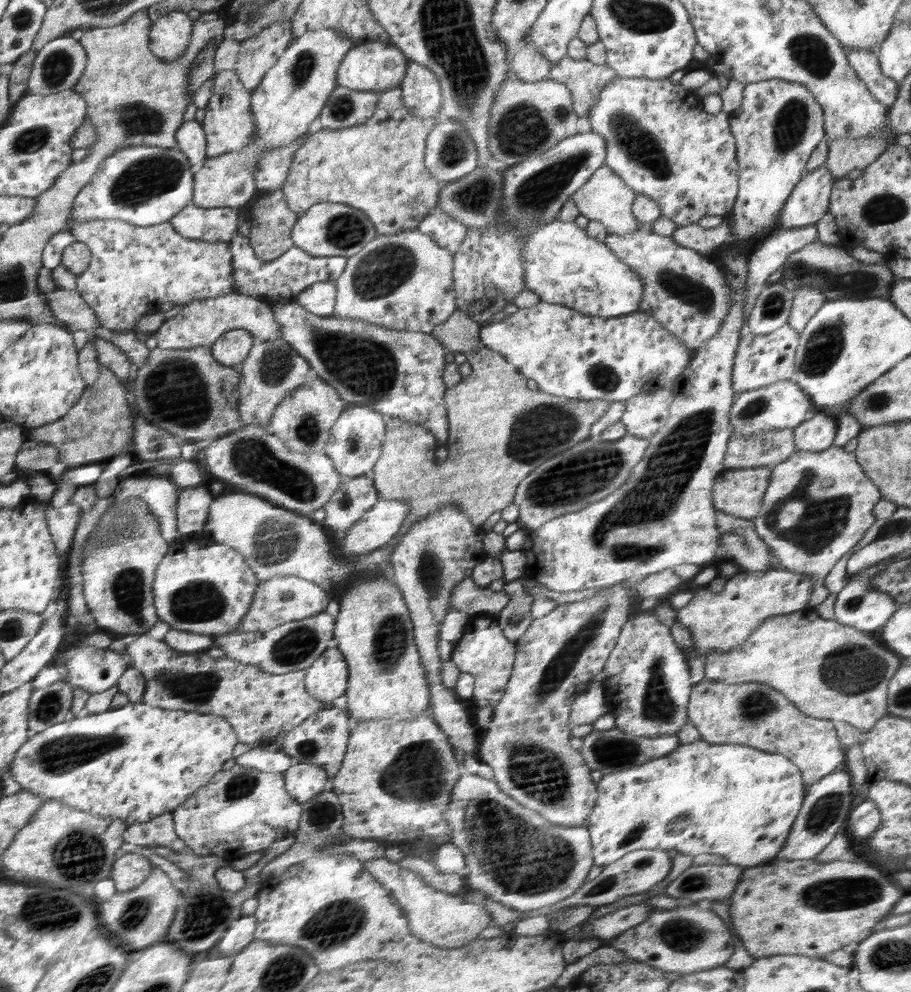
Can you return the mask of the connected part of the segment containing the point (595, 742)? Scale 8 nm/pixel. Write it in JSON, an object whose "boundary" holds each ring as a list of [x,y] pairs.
{"boundary":[[[616,726],[610,730],[593,730],[582,737],[582,742],[582,748],[578,751],[583,755],[584,762],[591,767],[591,770],[601,770],[604,774],[662,758],[682,744],[677,735],[658,735],[654,738],[648,738],[620,731]]]}

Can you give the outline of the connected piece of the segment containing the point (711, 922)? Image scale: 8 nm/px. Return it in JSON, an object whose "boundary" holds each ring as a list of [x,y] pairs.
{"boundary":[[[694,905],[673,910],[656,909],[644,922],[622,931],[606,946],[621,950],[630,959],[653,968],[682,975],[723,966],[734,954],[734,939],[729,927],[714,911],[698,910]]]}

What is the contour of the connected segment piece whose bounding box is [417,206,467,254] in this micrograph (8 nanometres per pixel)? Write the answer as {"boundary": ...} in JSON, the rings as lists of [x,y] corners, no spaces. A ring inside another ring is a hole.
{"boundary":[[[438,206],[419,223],[417,230],[430,236],[440,247],[452,251],[452,254],[455,254],[467,233],[463,224],[453,220],[448,213],[444,213],[444,209]]]}

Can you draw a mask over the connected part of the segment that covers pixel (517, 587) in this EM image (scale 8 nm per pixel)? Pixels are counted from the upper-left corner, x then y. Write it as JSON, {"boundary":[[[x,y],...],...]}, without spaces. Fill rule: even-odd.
{"boundary":[[[521,578],[504,584],[502,591],[509,594],[510,600],[497,615],[500,618],[498,626],[504,630],[504,636],[508,640],[518,640],[534,620],[530,610],[535,597],[522,587]]]}

